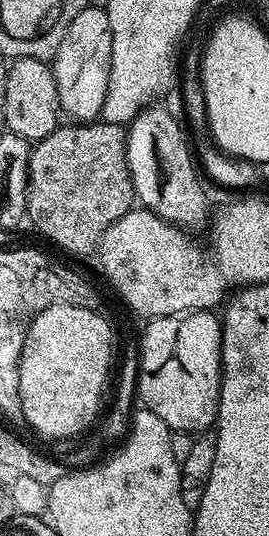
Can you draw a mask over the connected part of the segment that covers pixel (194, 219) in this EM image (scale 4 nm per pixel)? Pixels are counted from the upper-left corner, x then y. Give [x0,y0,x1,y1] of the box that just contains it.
[126,103,212,231]

